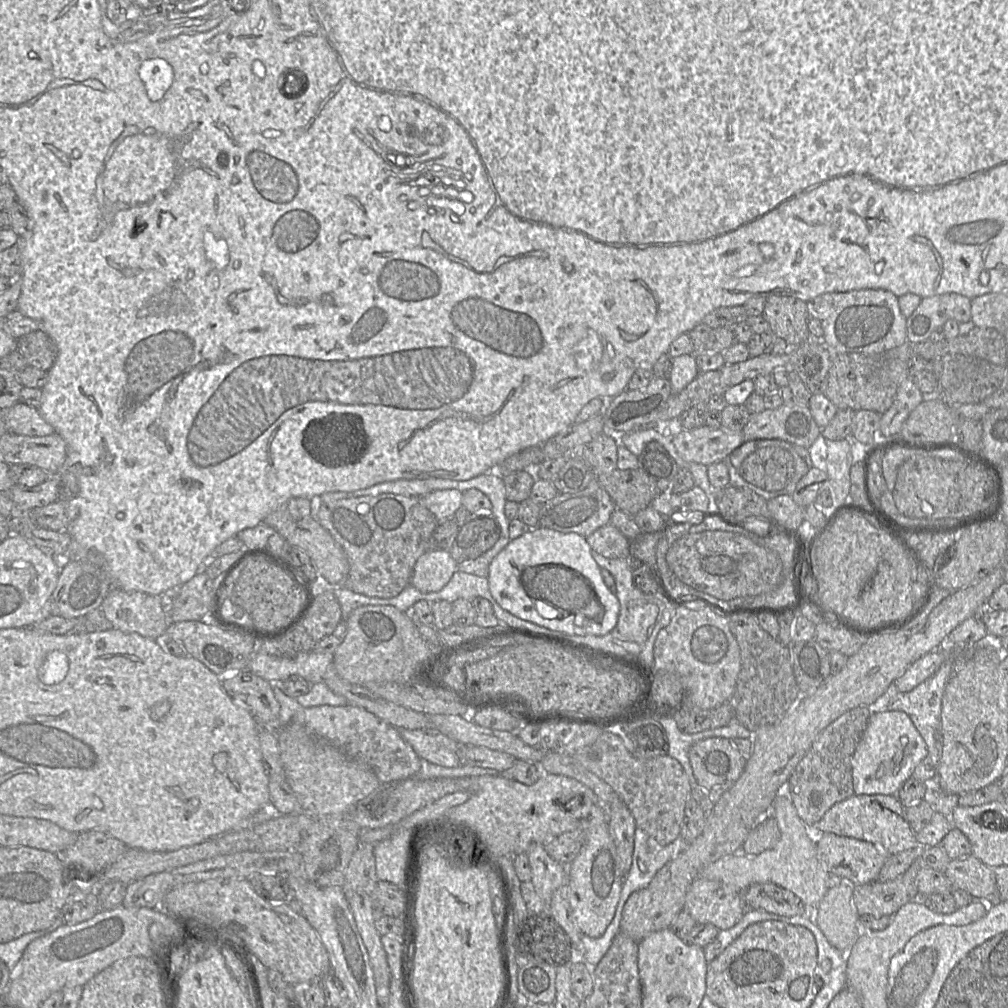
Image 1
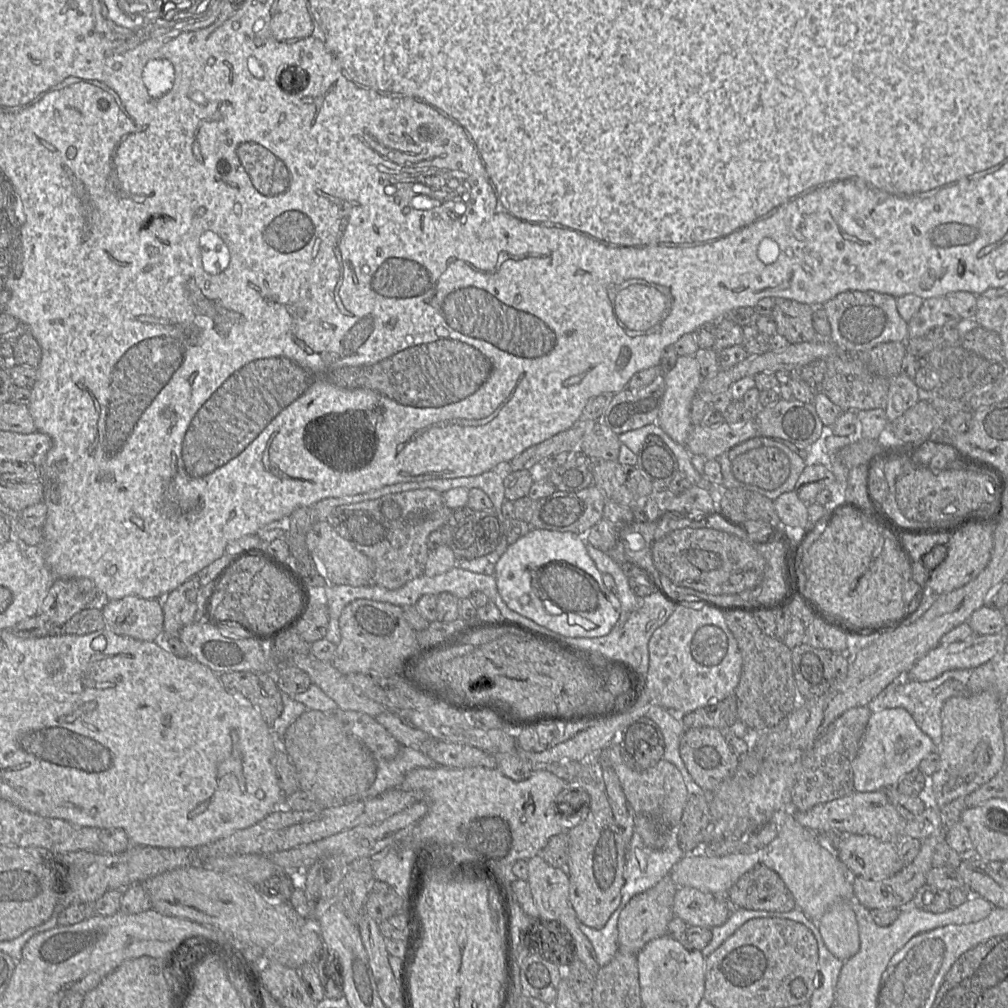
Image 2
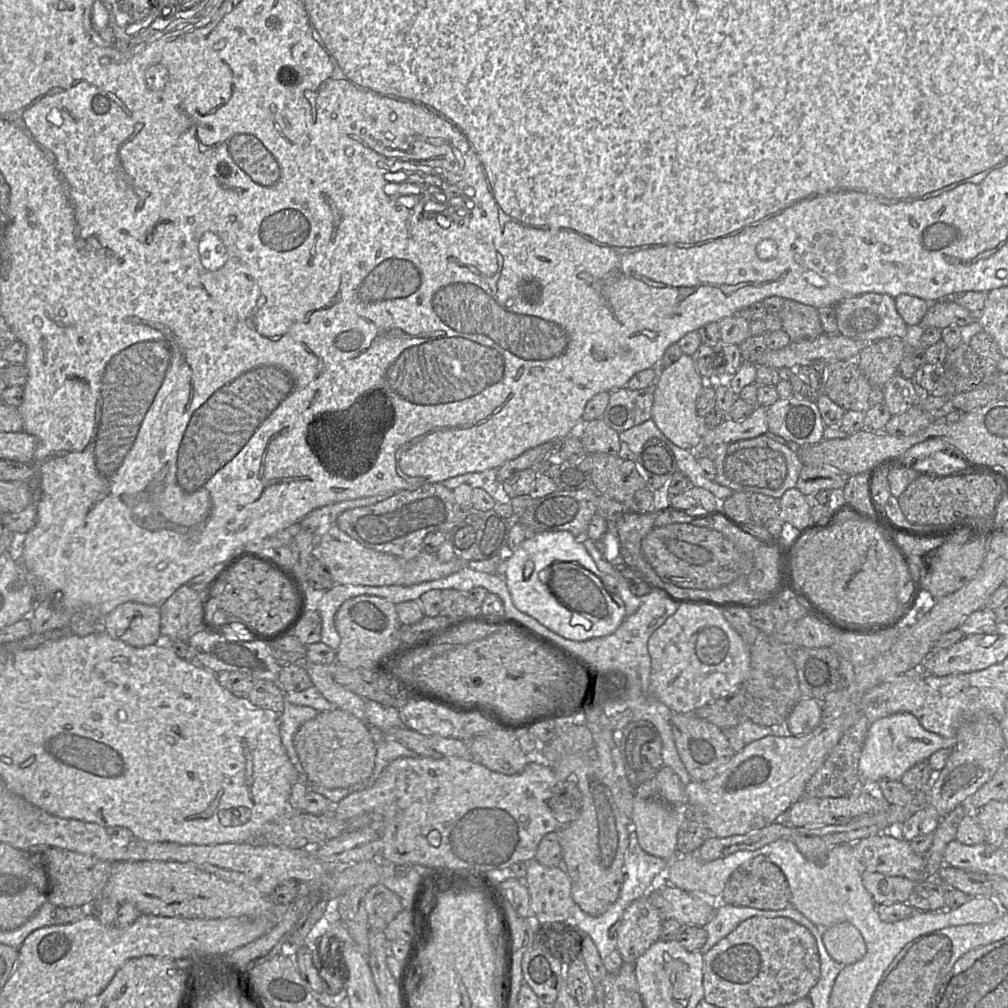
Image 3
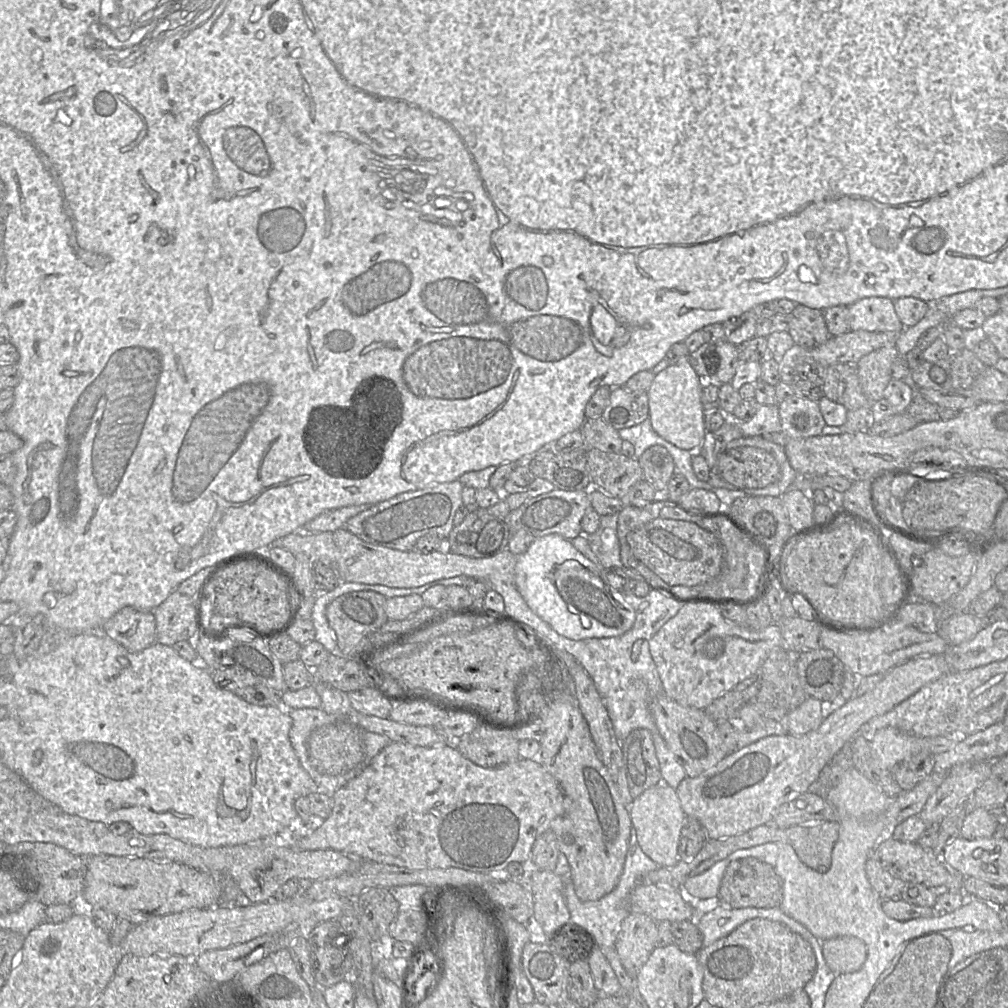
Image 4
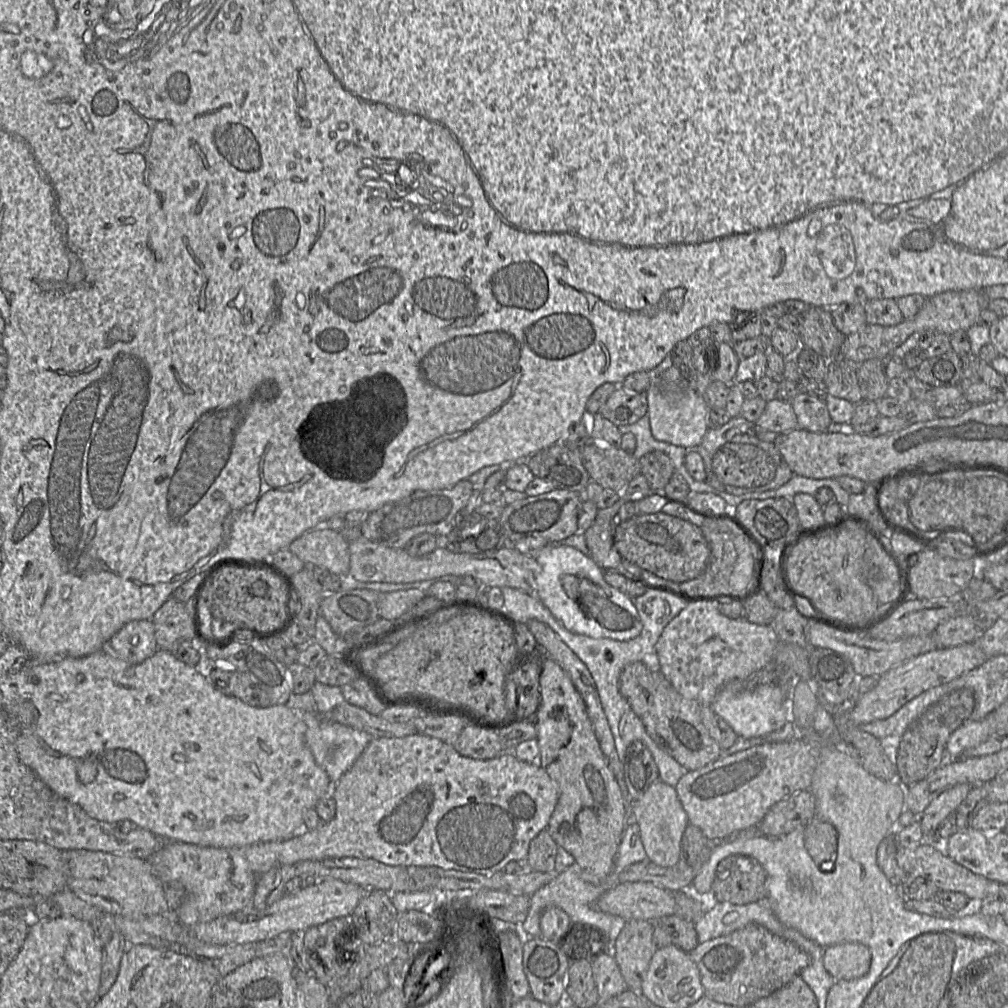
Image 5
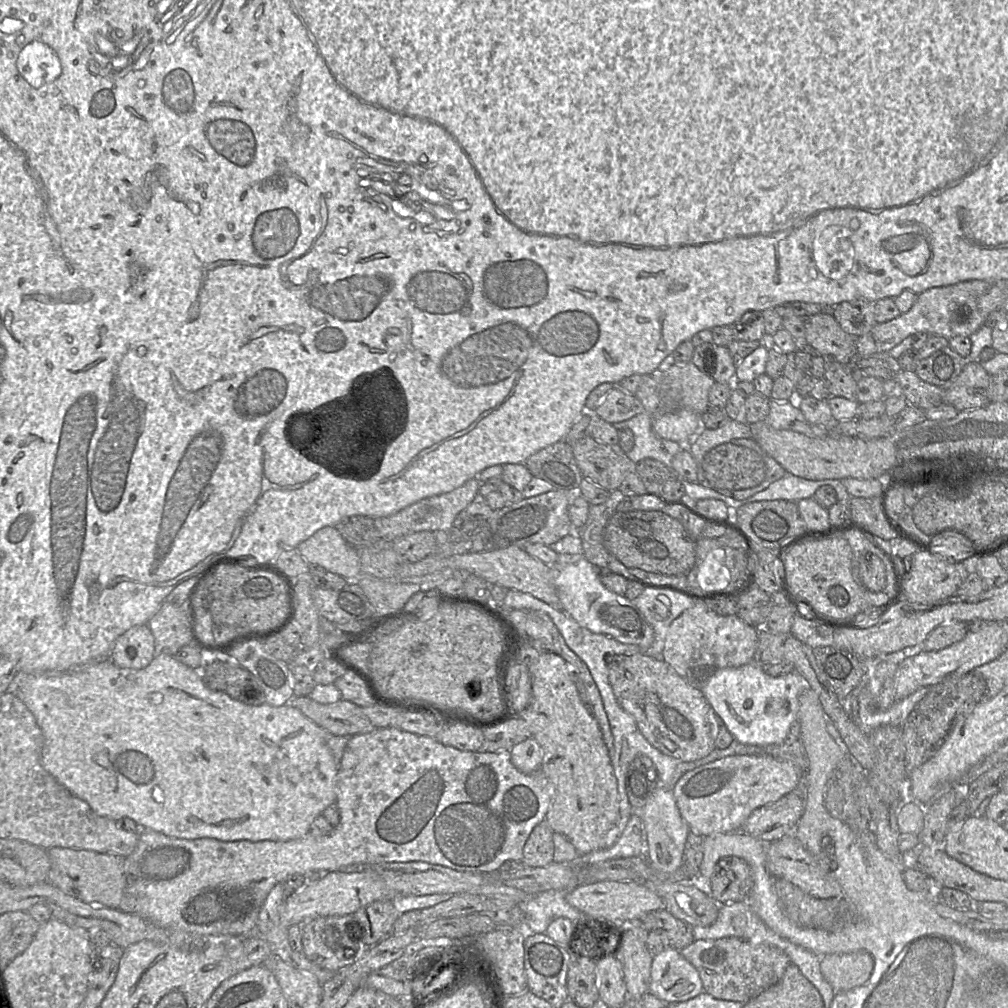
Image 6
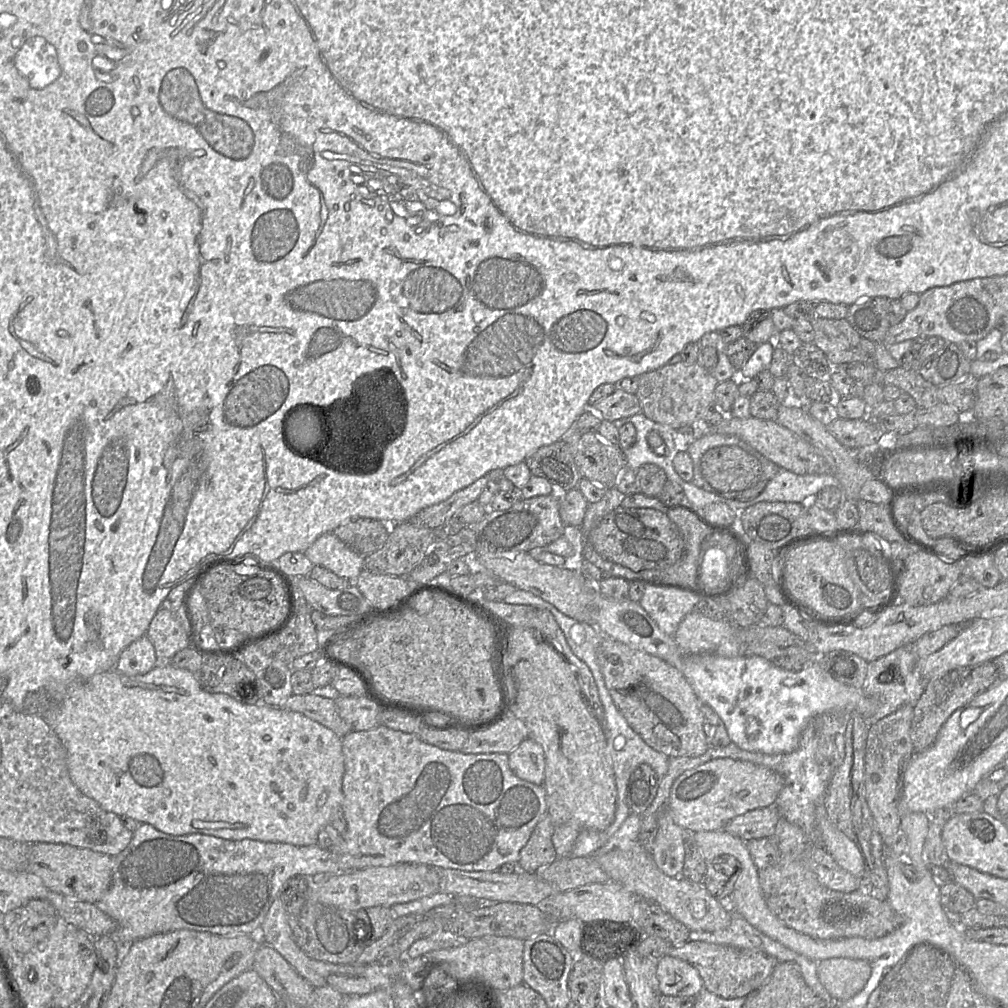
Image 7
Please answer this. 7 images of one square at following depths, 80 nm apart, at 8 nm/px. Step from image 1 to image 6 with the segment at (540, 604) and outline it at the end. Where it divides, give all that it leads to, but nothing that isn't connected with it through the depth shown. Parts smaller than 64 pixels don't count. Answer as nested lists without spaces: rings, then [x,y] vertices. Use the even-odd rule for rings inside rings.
[[[583,554],[558,555],[558,564],[551,566],[556,569],[555,587],[562,605],[562,611],[574,619],[580,626],[587,628],[593,633],[609,636],[623,644],[633,644],[641,648],[648,648],[653,643],[654,630],[639,608],[624,595],[618,595],[607,589],[601,582],[599,571],[602,570],[591,564]]]

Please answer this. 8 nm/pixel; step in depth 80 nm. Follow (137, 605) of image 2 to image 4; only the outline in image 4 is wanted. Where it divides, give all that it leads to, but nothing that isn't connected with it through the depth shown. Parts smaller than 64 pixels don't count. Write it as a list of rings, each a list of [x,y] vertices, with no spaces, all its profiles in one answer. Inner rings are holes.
[[[125,606],[115,613],[103,625],[104,632],[124,646],[129,652],[140,652],[156,642],[156,620],[152,611],[143,612],[131,606]]]

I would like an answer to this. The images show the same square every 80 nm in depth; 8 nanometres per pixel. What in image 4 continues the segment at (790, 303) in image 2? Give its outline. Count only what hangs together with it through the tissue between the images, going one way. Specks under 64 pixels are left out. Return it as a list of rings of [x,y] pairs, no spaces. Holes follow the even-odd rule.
[[[796,305],[789,314],[789,329],[795,347],[815,348],[831,338],[824,319],[824,311]]]

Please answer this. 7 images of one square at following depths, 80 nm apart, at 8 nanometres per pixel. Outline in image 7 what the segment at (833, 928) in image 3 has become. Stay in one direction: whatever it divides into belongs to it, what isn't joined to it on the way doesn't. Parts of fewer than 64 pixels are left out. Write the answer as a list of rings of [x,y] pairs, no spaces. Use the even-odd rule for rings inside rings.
[[[829,958],[817,963],[819,981],[836,1004],[859,993],[871,972],[870,963],[863,959]]]

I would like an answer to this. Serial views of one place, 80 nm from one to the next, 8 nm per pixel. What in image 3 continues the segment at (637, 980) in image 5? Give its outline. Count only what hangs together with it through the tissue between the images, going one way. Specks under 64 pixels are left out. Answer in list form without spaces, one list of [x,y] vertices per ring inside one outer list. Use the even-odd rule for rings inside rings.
[[[647,896],[629,905],[618,920],[616,949],[626,963],[635,963],[660,939],[663,917]]]

